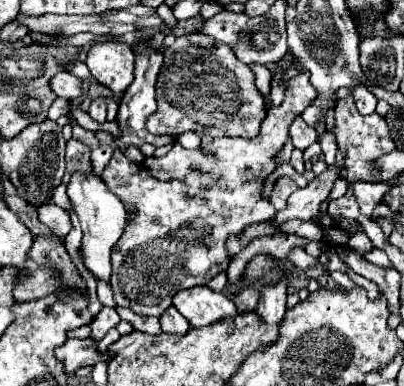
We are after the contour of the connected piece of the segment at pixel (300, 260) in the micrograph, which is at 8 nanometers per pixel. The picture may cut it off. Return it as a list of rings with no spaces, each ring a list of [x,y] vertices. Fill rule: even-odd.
[[[302,248],[292,250],[292,254],[288,254],[288,256],[286,256],[286,260],[290,260],[290,262],[292,262],[296,268],[300,268],[300,270],[306,270],[306,268],[310,268],[312,264],[316,264],[316,262],[318,262],[318,258],[308,256]]]

